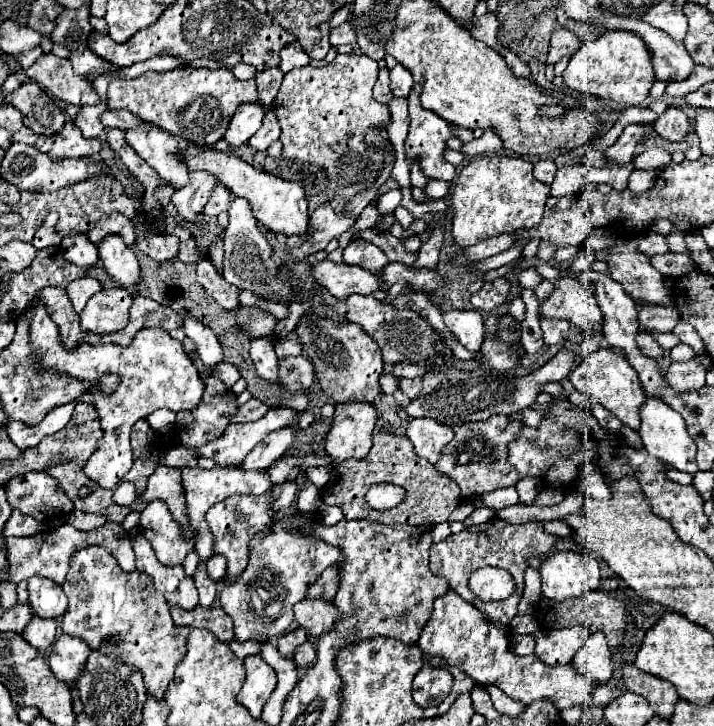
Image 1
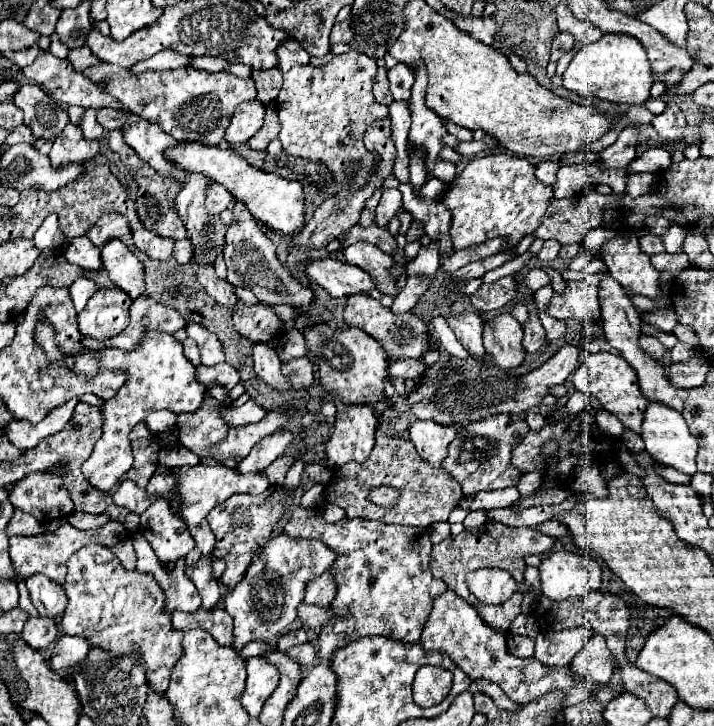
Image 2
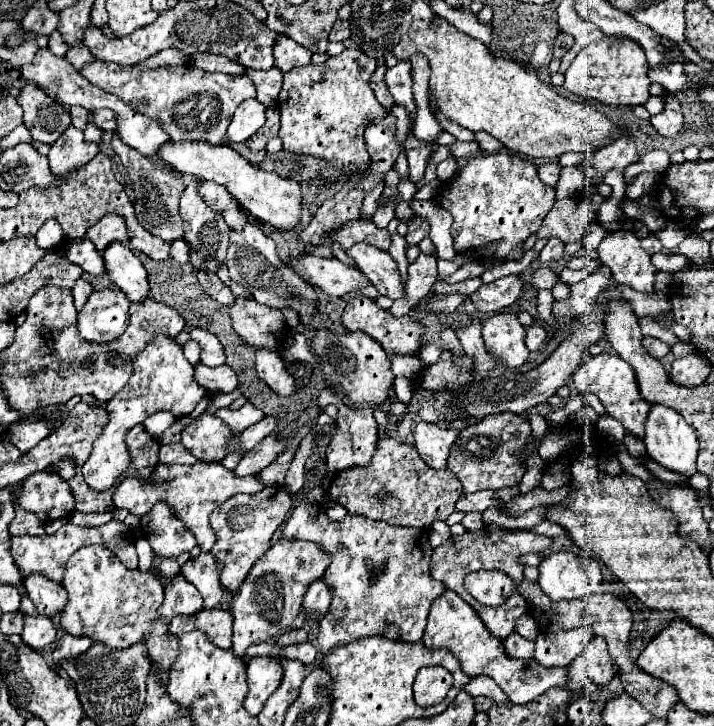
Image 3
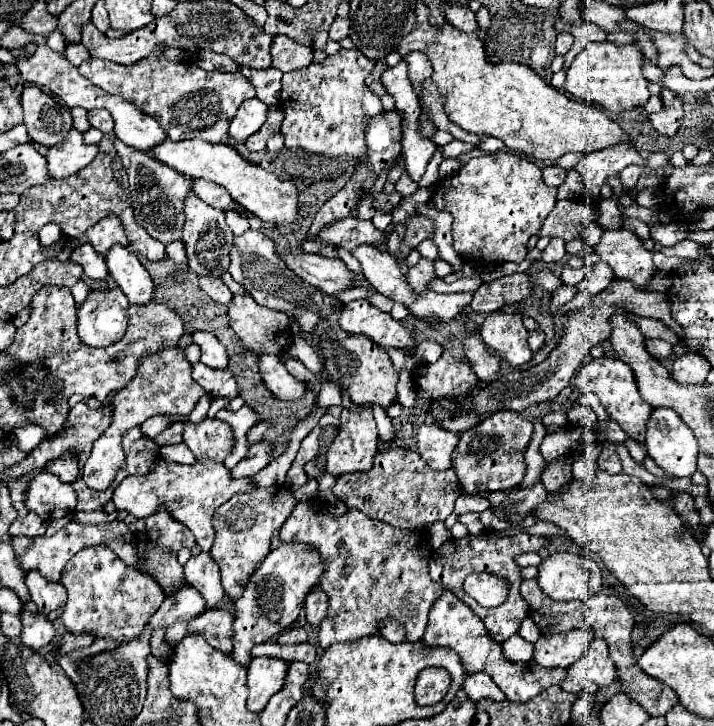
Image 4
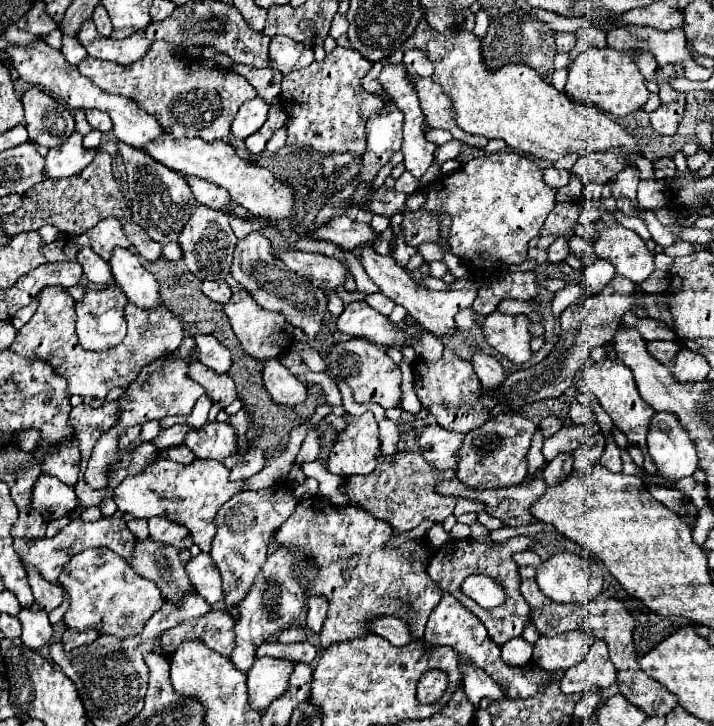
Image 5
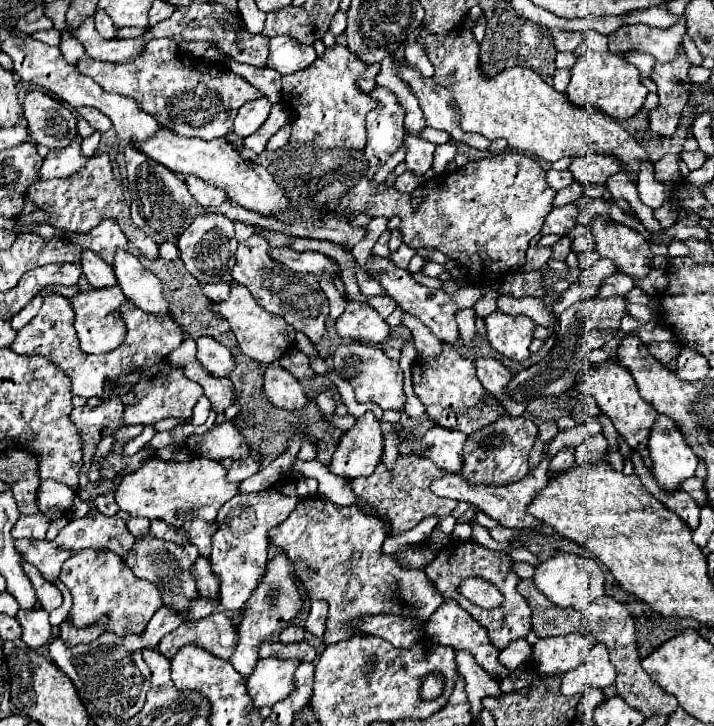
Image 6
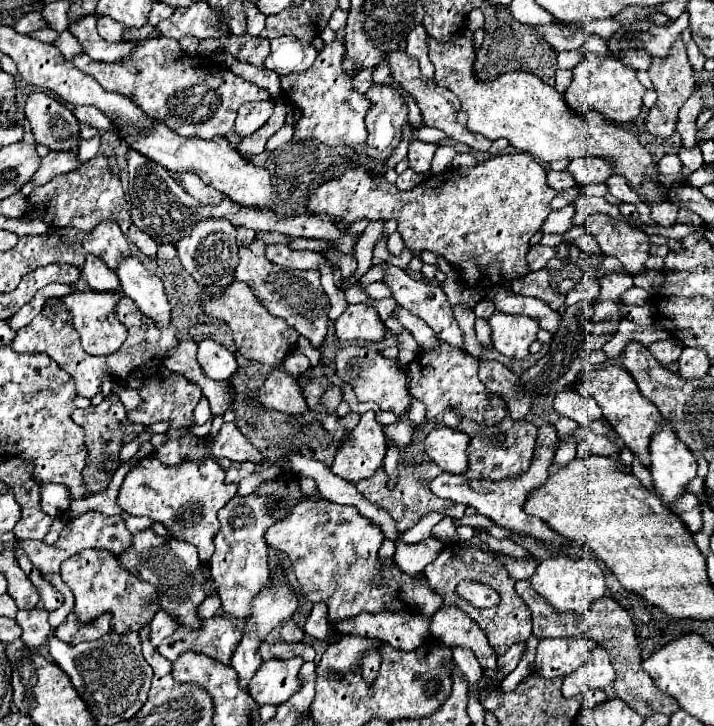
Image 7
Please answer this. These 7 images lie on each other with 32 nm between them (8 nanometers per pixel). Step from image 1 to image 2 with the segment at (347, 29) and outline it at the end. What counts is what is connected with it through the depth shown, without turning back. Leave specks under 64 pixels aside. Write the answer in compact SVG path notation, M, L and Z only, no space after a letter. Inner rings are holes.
M336 22L336 26L332 28L330 34L330 44L338 44L338 42L350 42L352 40L352 30L348 22Z

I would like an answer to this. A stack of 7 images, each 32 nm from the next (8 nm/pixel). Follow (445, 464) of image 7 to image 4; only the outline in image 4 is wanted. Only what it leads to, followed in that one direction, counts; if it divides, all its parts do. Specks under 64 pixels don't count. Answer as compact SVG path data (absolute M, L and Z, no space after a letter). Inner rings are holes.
M422 424L418 434L418 454L436 470L452 468L452 452L460 442L460 434L444 430L440 424Z

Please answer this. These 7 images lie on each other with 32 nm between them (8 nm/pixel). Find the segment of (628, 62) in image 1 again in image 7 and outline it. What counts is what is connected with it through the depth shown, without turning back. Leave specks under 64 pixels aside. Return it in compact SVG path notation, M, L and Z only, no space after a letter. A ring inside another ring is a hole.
M588 54L576 68L574 78L568 90L564 92L564 100L570 112L574 114L602 114L606 120L614 124L632 122L638 118L642 110L642 96L646 88L638 82L636 70L624 66L616 56L600 56L600 54Z

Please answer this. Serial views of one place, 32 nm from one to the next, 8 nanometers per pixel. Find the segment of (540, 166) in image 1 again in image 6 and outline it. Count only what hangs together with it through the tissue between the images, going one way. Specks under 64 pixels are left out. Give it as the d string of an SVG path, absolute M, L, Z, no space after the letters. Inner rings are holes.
M548 170L548 172L546 172L546 182L548 182L550 188L562 190L562 188L566 188L566 186L570 186L570 184L574 182L574 176L572 176L568 170L564 170L564 172Z

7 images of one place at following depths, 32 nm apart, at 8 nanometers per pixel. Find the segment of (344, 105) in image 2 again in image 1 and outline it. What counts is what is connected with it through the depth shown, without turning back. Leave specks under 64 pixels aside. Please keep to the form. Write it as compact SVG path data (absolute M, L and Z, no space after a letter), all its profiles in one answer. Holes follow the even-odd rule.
M354 52L338 54L322 68L302 66L284 74L284 82L274 102L274 110L282 128L282 156L310 162L326 170L326 198L338 214L344 214L346 202L350 202L354 194L374 186L380 168L384 166L384 156L380 156L380 152L372 152L372 148L364 144L364 134L368 128L390 124L388 106L372 98L376 76L376 60Z

